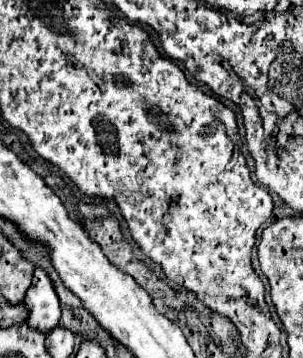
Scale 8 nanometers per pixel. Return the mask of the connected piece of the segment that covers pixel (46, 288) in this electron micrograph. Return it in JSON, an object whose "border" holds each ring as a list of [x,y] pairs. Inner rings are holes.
{"border":[[[39,267],[35,269],[33,285],[27,291],[25,305],[31,311],[27,323],[31,323],[31,327],[37,327],[37,331],[47,333],[51,327],[55,327],[55,323],[59,323],[61,317],[59,297],[55,293],[53,281]]]}

